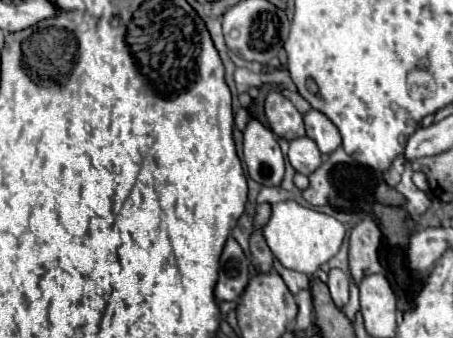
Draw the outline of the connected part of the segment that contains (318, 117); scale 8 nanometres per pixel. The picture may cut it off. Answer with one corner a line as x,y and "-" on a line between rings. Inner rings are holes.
308,110
304,114
306,124
306,136
310,136
322,154
332,154
340,146
340,132
334,128
334,124
318,110
-
338,140
338,144
336,144

